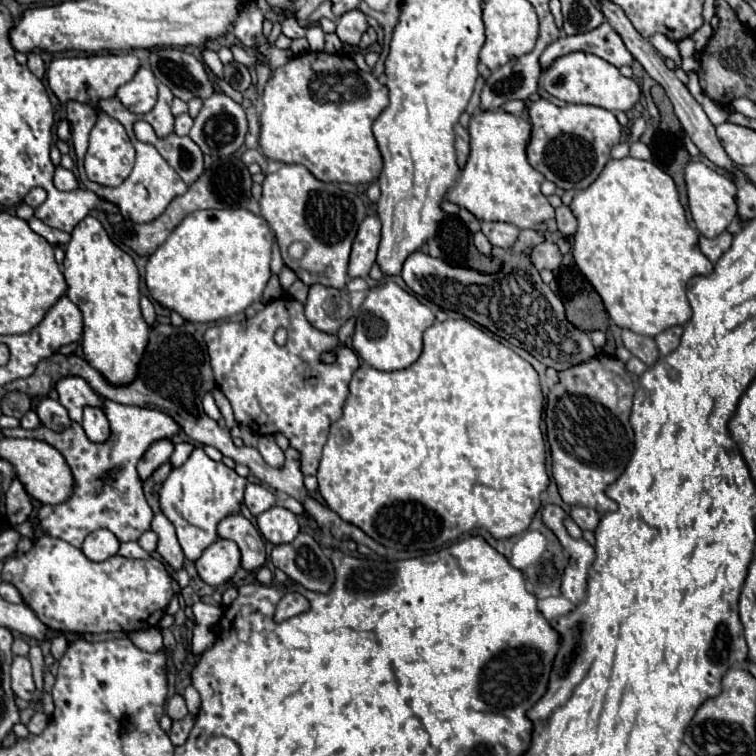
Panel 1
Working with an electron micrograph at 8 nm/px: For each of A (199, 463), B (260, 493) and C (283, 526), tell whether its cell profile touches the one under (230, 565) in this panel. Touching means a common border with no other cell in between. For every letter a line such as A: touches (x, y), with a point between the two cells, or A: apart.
A: touches (204, 550)
B: apart
C: apart

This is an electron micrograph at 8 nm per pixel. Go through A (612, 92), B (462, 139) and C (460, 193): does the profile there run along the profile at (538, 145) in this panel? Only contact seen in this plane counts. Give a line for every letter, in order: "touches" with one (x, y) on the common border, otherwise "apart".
A: touches (591, 104)
B: apart
C: touches (526, 150)

